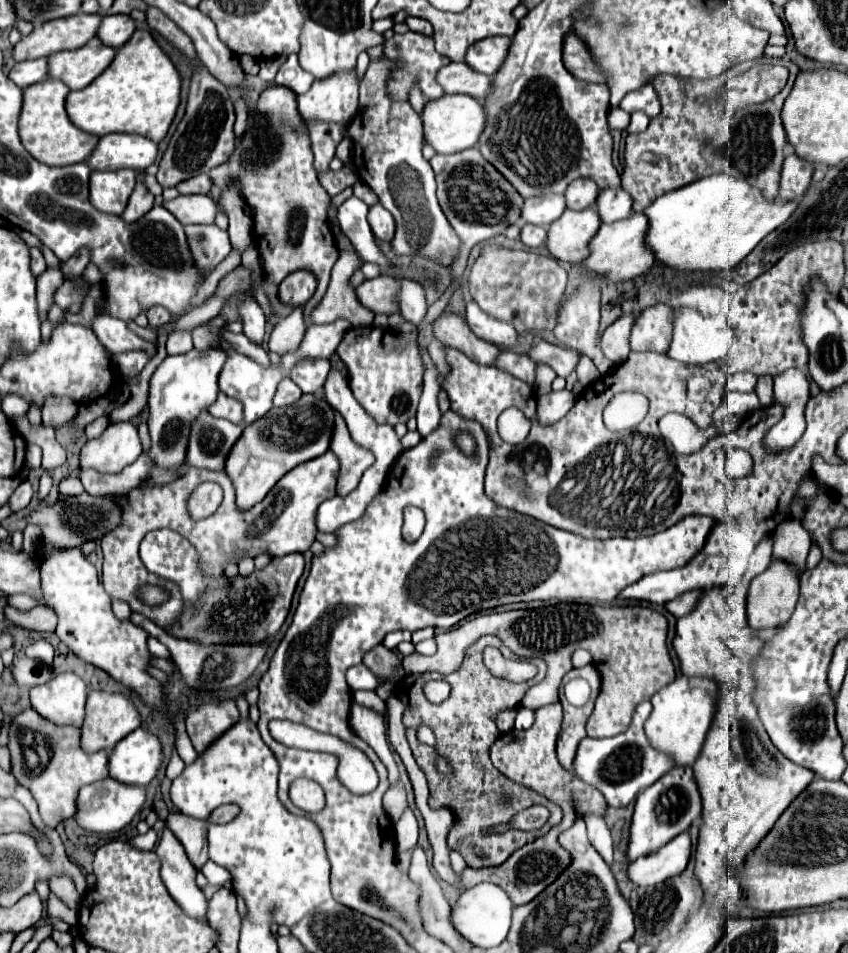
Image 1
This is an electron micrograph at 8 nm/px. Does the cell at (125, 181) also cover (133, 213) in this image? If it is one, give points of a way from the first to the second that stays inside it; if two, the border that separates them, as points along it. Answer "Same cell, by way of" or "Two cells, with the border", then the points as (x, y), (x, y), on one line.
Two cells, with the border (121, 216), (122, 213), (126, 210), (126, 207), (128, 206), (130, 195), (132, 195), (134, 189), (136, 188), (137, 172)

